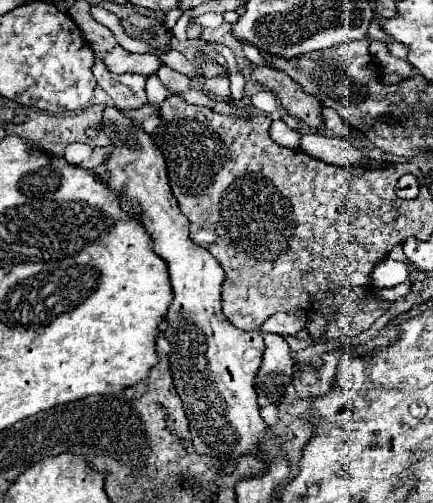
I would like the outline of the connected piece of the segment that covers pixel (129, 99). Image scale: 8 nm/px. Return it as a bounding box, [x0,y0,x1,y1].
[93,60,147,110]

